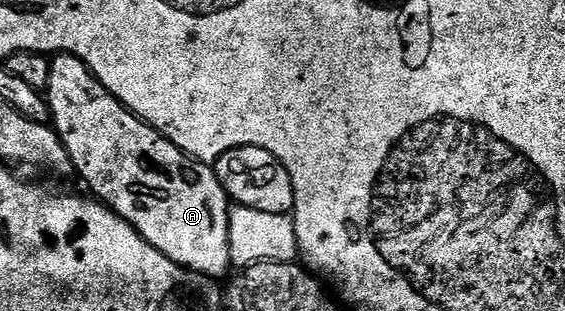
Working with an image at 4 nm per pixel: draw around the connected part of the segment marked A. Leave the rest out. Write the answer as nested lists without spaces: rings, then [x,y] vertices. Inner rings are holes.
[[[60,53],[52,56],[50,62],[51,70],[49,71],[49,83],[45,90],[45,98],[50,109],[49,121],[55,132],[58,133],[60,141],[65,147],[65,151],[69,153],[72,170],[74,170],[76,174],[80,173],[80,175],[83,176],[84,183],[92,189],[88,190],[90,190],[98,200],[102,201],[108,209],[114,211],[118,217],[126,219],[150,245],[157,247],[157,251],[161,251],[169,259],[173,259],[173,263],[183,266],[184,269],[190,269],[191,272],[198,273],[207,279],[216,279],[215,277],[221,276],[226,269],[230,270],[232,264],[231,256],[229,255],[229,198],[225,190],[221,187],[221,183],[217,179],[214,168],[212,168],[210,164],[189,156],[188,153],[182,153],[170,139],[162,137],[152,125],[148,125],[147,122],[142,121],[137,114],[124,107],[124,105],[96,79],[90,67],[88,67],[80,57],[74,57],[72,53]]]

